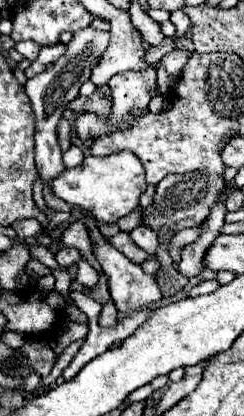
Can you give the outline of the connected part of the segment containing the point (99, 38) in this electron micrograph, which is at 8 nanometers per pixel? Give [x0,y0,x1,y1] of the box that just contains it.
[25,26,111,182]

